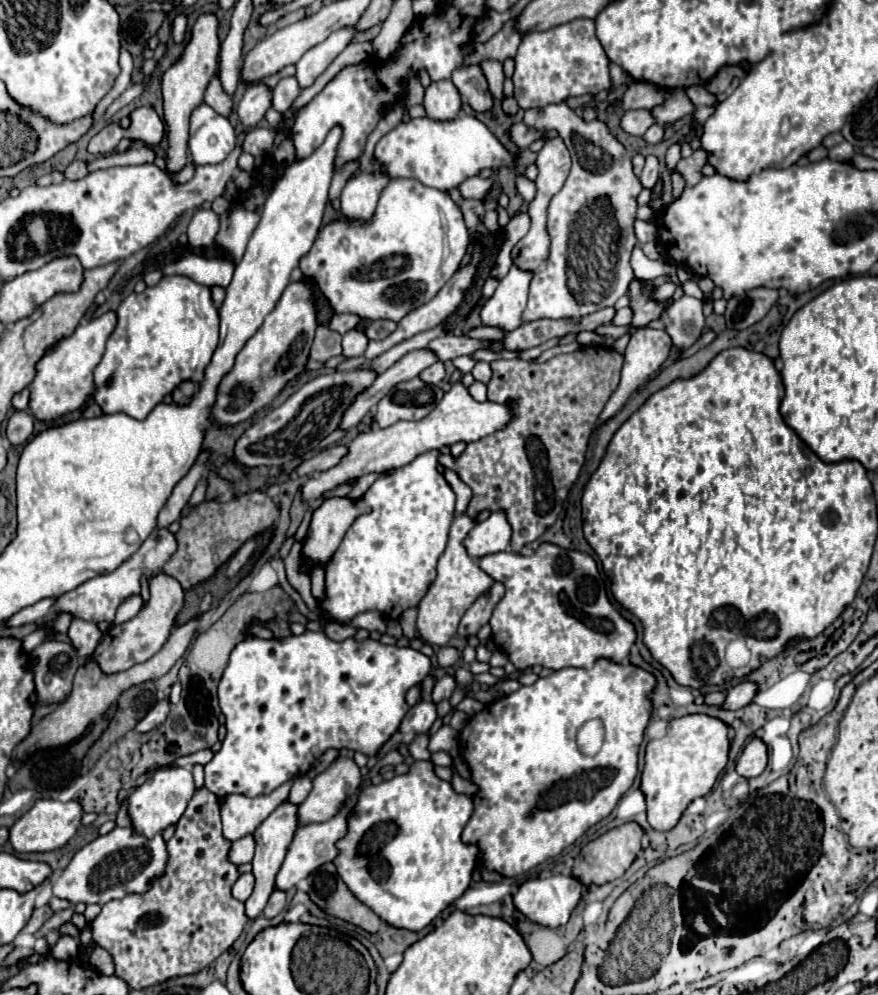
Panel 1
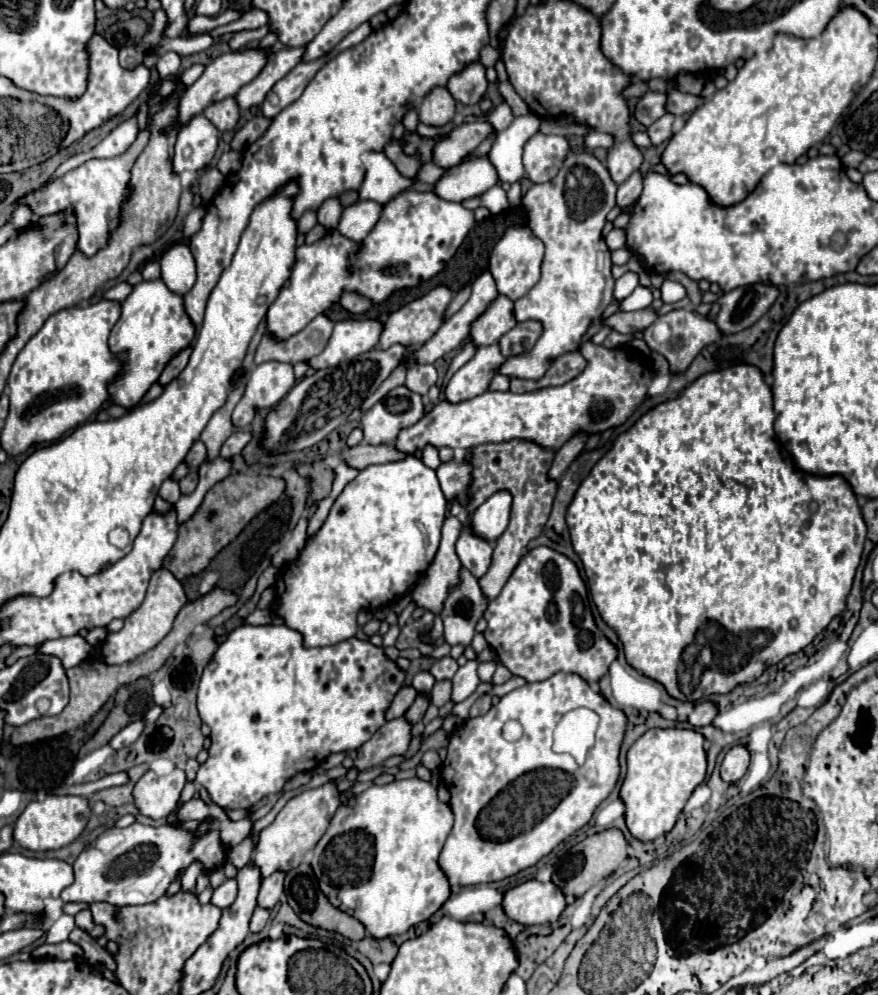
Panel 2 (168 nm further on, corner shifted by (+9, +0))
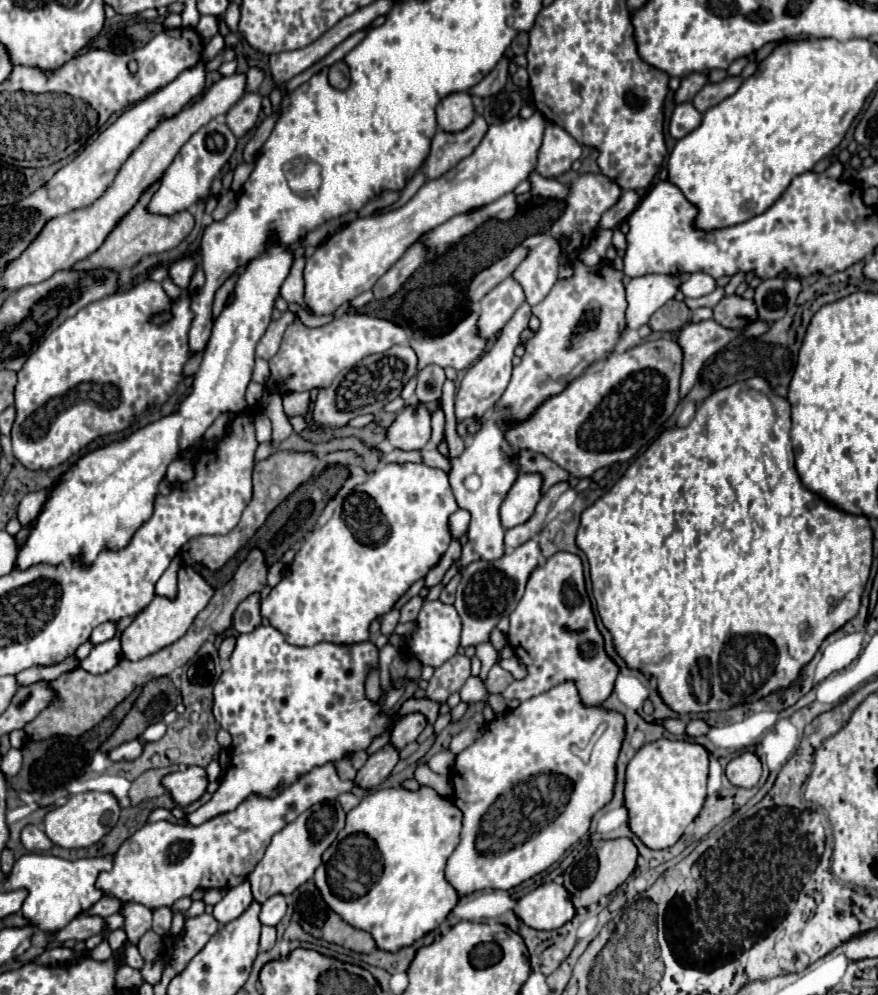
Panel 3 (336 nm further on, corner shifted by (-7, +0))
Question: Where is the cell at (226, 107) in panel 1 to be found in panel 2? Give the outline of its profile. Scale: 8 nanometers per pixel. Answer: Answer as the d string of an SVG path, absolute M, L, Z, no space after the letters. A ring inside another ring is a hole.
M224 98L220 102L212 102L206 110L204 110L204 116L220 130L220 132L226 132L226 130L232 130L240 118L240 110L238 110L238 104L234 98Z

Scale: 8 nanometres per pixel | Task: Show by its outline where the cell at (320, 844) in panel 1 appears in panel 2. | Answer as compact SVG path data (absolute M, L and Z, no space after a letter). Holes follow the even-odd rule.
M274 872L262 880L262 886L258 892L258 906L272 908L280 900L284 892L284 878L286 878L286 872Z

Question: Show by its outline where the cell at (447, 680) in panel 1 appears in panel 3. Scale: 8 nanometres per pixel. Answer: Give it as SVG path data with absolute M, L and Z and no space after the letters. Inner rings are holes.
M418 712L414 714L408 714L404 716L390 732L390 744L396 748L396 750L402 750L406 744L414 742L418 738L418 734L426 728L426 718Z

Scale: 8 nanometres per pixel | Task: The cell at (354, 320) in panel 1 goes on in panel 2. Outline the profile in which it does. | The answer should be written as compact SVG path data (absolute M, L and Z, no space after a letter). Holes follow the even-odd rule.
M342 294L340 306L344 310L348 310L350 314L362 314L362 312L366 312L372 306L372 302L362 298L362 296L358 296L358 294Z

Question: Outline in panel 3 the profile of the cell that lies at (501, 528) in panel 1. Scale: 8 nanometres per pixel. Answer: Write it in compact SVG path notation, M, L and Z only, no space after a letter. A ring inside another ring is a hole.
M526 472L520 474L510 492L506 494L502 506L500 506L500 518L504 528L514 528L518 524L524 524L528 516L532 516L540 496L542 488L542 474L538 472Z

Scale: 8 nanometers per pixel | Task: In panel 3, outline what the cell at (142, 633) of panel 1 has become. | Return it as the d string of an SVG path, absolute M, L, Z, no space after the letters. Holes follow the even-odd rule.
M182 566L178 572L178 598L176 600L164 600L156 596L138 616L136 620L122 632L122 654L128 660L142 660L172 642L176 642L180 636L186 634L194 618L206 608L210 602L214 590L212 586L192 568L192 566Z

